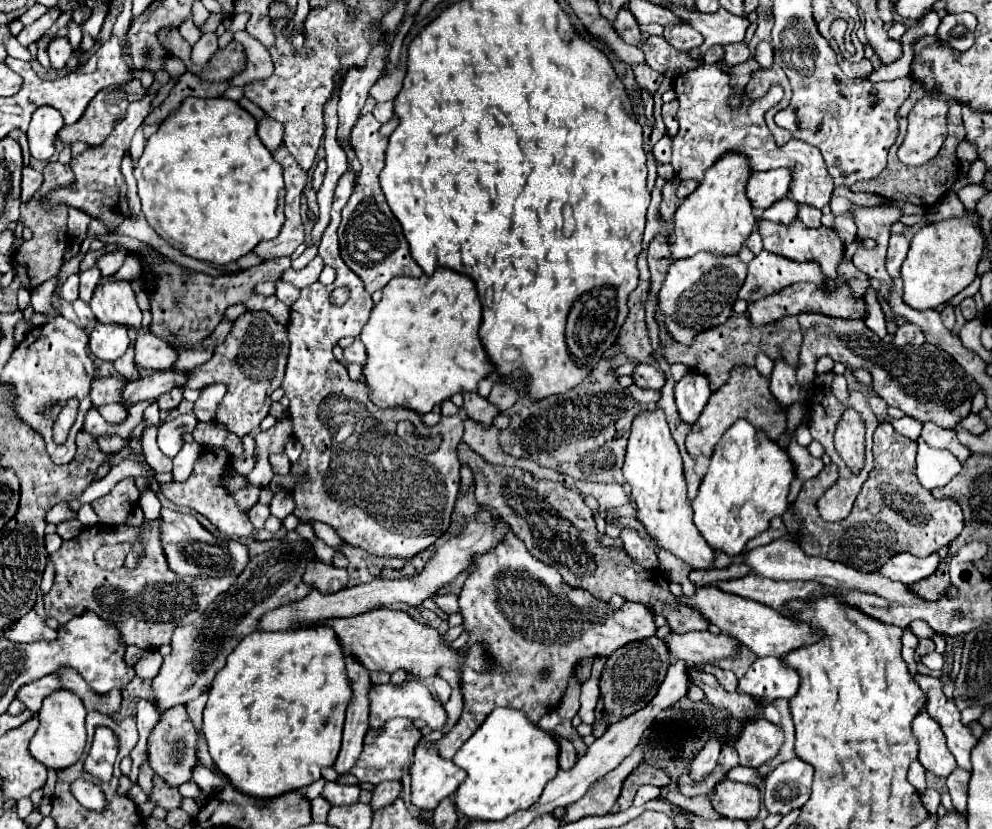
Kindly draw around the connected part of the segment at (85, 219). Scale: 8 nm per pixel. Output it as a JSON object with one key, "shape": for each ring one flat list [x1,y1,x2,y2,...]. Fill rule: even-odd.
{"shape":[[68,206,68,234,72,240,76,240,78,244,86,238,86,228,90,222,90,214,86,214,80,208]]}

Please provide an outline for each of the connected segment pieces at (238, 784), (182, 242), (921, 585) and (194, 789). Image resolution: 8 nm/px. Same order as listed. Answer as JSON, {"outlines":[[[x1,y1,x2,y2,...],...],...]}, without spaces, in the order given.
{"outlines":[[[318,624,286,632,248,634,212,680,202,722,208,752,218,770,224,772,232,786,244,794,274,798,304,788,320,778,324,766,334,764,340,752,344,712,350,698,352,688,346,676,344,652,332,628]],[[188,96,188,100,184,100,184,104,180,104,180,108,176,112,172,112,158,128,156,134,152,134,146,140,146,150,134,170,136,182,138,182,138,196,142,200,142,212,148,220,148,224,164,238,168,240,174,248,182,250,186,256,198,258,198,260,208,260,212,264,228,264,238,260,240,256,248,254,260,240,272,240,278,236,282,224,284,224,284,182,282,182,282,168,280,164,272,158,270,150,262,144,262,140,258,138,258,122,256,118,246,112,238,102,228,100,228,98,194,98]],[[942,560,940,562,940,568,934,576,930,576,928,580,924,582,918,582,914,584,912,588,916,590,918,588,918,594,922,594,922,598,928,598,928,600,938,600,944,596,946,588,950,586,950,574,948,574,948,560]],[[190,780,190,782,186,782,186,784,182,784,180,786,180,792,184,794,184,796,190,796,190,798,196,798,196,802,198,802,198,806,202,806,202,800,204,800,204,796,202,796,202,792,198,790,198,786]]]}

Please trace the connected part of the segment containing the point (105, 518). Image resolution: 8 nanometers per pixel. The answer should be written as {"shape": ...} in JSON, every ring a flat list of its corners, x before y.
{"shape":[[124,478,110,494,94,500,92,506,102,524,122,524,138,506,138,488,132,478]]}

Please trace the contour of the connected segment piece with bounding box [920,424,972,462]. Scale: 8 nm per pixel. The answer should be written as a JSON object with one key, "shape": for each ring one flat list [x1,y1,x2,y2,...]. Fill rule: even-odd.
{"shape":[[924,424,920,438,932,448,944,448,944,450,952,452,954,456,958,456,960,462,968,460,968,456,972,454,970,448,964,448,964,444,958,442,956,430,946,430,946,428,940,428,936,424]]}

